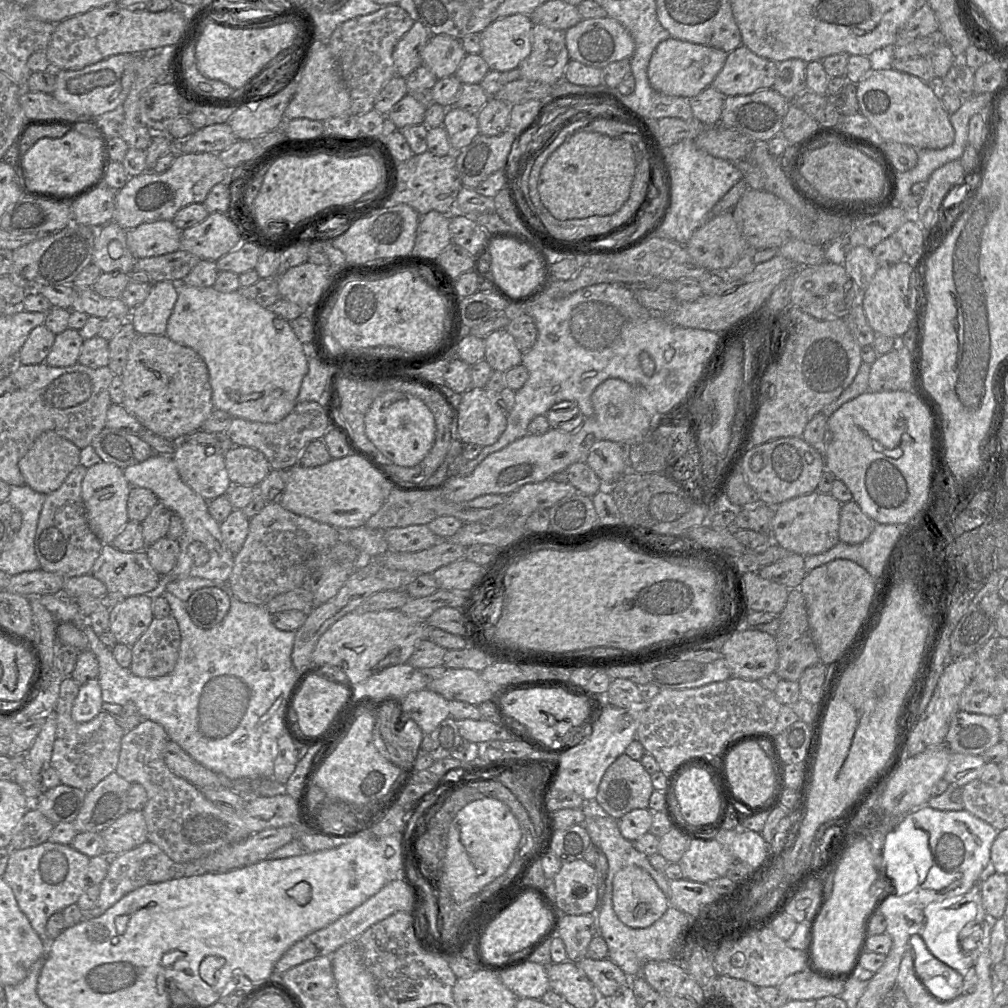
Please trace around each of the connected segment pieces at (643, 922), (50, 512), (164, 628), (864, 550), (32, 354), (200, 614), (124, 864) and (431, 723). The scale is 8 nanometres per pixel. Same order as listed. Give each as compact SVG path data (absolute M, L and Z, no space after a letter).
M630 865L620 869L612 882L612 905L619 920L634 929L655 923L669 908L669 901L656 881L644 869Z
M78 465L63 484L46 495L35 535L35 552L40 569L75 577L90 574L104 545L91 530L82 499L82 481L87 468Z
M172 615L152 620L148 629L131 647L131 672L139 677L157 678L171 673L176 665L180 649L180 630Z
M874 523L873 531L862 543L847 544L839 541L823 553L804 556L805 572L834 559L843 558L856 562L877 580L900 540L903 527Z
M44 324L34 328L17 355L17 364L36 365L45 362L56 335Z
M215 586L201 588L191 594L186 609L196 626L211 629L228 613L230 597L225 590Z
M146 841L140 846L118 855L110 856L109 870L100 883L100 893L95 905L84 912L84 917L98 917L124 895L146 884L164 882L178 875L178 865L156 844Z
M429 689L411 692L400 702L404 719L415 721L424 735L450 717L449 701Z

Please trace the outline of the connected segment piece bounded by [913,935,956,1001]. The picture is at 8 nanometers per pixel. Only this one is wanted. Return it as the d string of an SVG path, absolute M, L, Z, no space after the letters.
M913 935L913 942L914 942L914 968L916 971L917 976L919 979L929 988L934 989L934 991L937 994L943 995L939 998L945 1001L948 1001L948 996L952 995L952 992L949 992L949 994L946 994L946 990L948 990L948 987L950 987L950 983L952 979L947 978L945 975L943 975L943 972L941 971L953 971L956 973L955 970L941 962L939 959L937 959L927 948L925 942L922 940L922 938L919 935Z

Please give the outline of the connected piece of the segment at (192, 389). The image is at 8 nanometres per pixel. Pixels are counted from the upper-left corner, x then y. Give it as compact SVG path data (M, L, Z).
M137 335L131 344L121 375L124 408L134 416L145 431L168 441L181 441L184 436L199 430L214 410L208 368L192 348L179 344L164 335Z

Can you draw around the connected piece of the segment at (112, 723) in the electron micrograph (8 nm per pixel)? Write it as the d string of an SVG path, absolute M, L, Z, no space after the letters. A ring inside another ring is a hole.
M71 676L64 677L60 685L55 706L56 738L50 765L57 771L61 784L88 792L109 774L116 772L125 731L119 726L115 716L103 710L89 722L75 722L71 711L80 687Z

